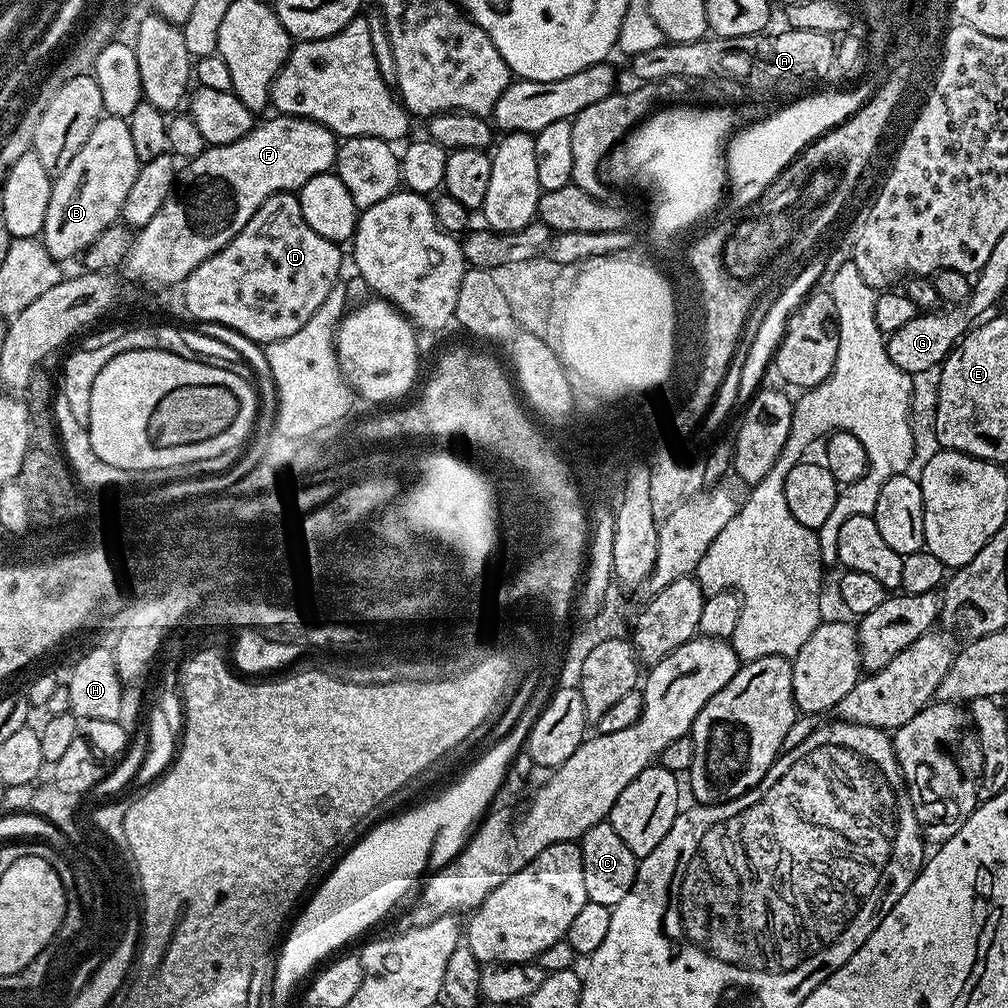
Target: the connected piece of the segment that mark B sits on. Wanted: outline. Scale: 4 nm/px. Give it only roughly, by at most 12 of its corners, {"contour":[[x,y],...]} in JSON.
{"contour":[[101,116],[55,173],[42,239],[79,257],[121,219],[141,163]]}

